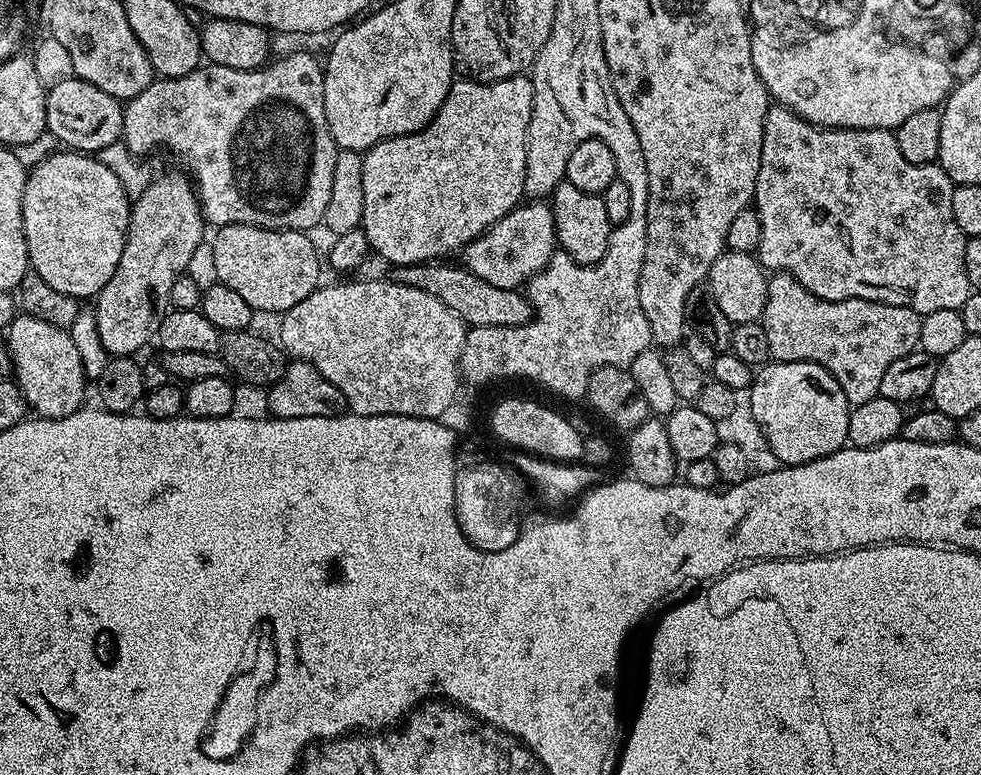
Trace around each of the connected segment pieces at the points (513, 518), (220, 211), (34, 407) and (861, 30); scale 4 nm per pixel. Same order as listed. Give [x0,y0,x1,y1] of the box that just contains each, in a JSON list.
[[455,458,528,553],[122,52,338,232],[6,314,86,420],[752,24,954,130]]

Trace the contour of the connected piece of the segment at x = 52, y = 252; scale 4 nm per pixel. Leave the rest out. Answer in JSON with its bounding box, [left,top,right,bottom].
[22,152,131,298]

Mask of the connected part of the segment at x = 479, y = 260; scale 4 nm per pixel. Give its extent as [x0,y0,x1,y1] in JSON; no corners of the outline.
[462,202,556,289]

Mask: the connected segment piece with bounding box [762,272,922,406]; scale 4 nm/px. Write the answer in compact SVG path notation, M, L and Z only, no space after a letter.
M778 272L768 276L768 293L762 323L768 354L776 362L810 362L822 366L842 386L849 405L870 402L870 398L880 395L882 377L886 370L894 366L897 358L917 351L922 326L921 313L909 308L899 308L893 304L879 304L873 300L823 300L818 298L802 282L792 277L790 272Z

